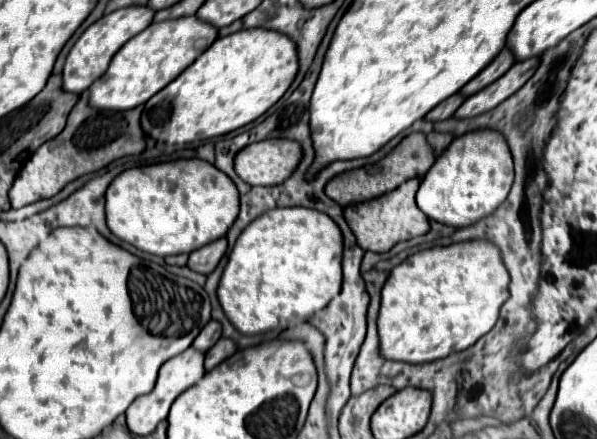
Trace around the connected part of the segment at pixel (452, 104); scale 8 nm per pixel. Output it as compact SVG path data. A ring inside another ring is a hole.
M455 93L455 95L451 95L449 99L445 99L445 101L441 101L435 109L431 109L427 115L425 115L425 119L427 121L443 121L443 119L449 119L449 117L453 117L453 113L459 109L459 105L465 101L465 97L461 97L461 93Z

